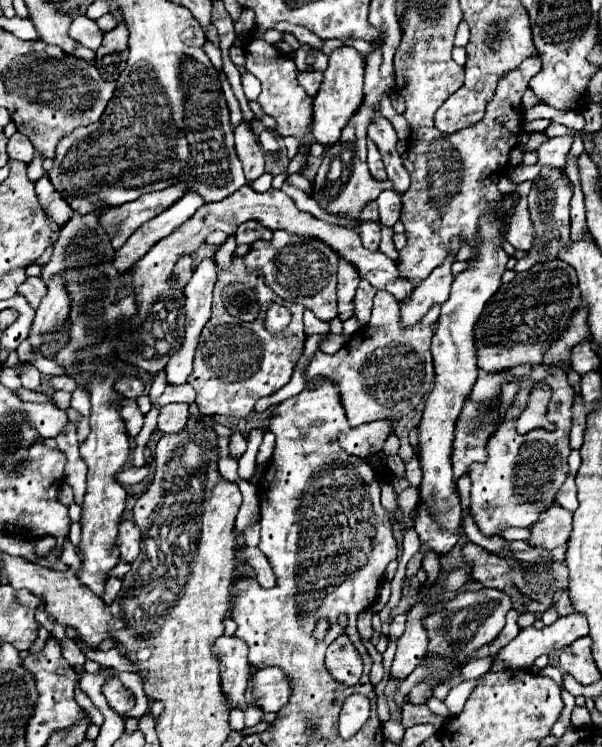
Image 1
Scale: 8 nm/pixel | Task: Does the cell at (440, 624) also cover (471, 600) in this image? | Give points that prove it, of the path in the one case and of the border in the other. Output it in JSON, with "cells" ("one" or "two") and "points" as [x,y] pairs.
{"cells":"one","points":[[451,609]]}

